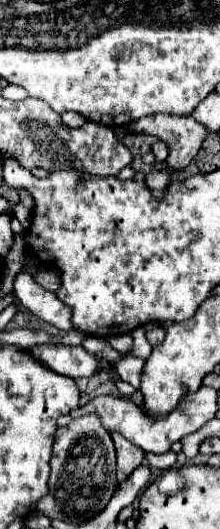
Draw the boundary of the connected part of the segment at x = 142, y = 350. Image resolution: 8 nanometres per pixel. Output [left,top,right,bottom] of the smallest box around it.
[130,328,152,358]

